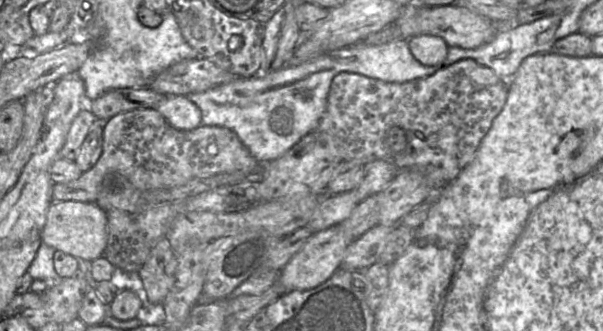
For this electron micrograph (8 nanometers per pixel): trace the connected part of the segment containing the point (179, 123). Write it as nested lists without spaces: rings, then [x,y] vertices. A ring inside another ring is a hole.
[[[184,95],[168,96],[155,109],[176,129],[193,130],[201,126],[200,109]]]

